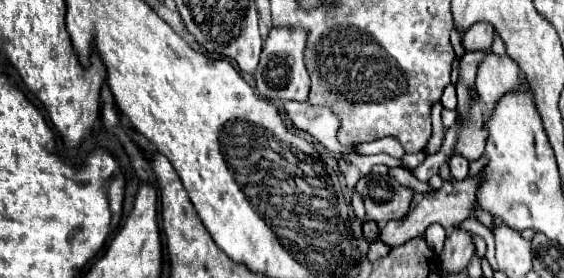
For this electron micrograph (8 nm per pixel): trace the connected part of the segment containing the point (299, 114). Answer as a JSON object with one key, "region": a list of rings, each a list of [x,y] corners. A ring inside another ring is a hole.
{"region":[[[285,101],[283,109],[285,109],[285,113],[287,113],[287,117],[295,129],[307,131],[319,143],[323,143],[331,153],[337,153],[337,155],[339,153],[353,153],[353,147],[343,147],[337,141],[339,119],[329,109],[313,107],[307,101],[305,103]]]}

